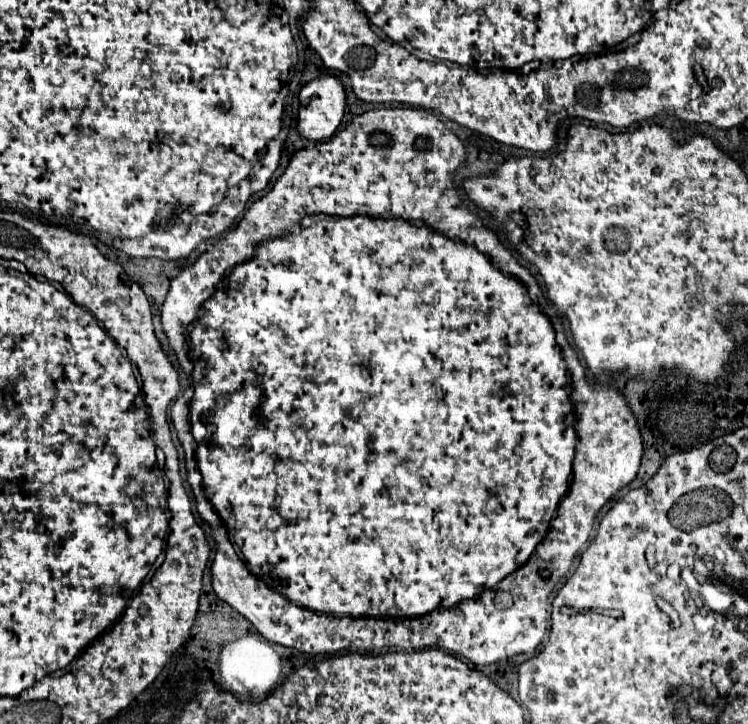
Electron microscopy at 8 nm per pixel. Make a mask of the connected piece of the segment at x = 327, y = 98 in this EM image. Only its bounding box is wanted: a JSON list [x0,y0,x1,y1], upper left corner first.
[297,76,345,142]

